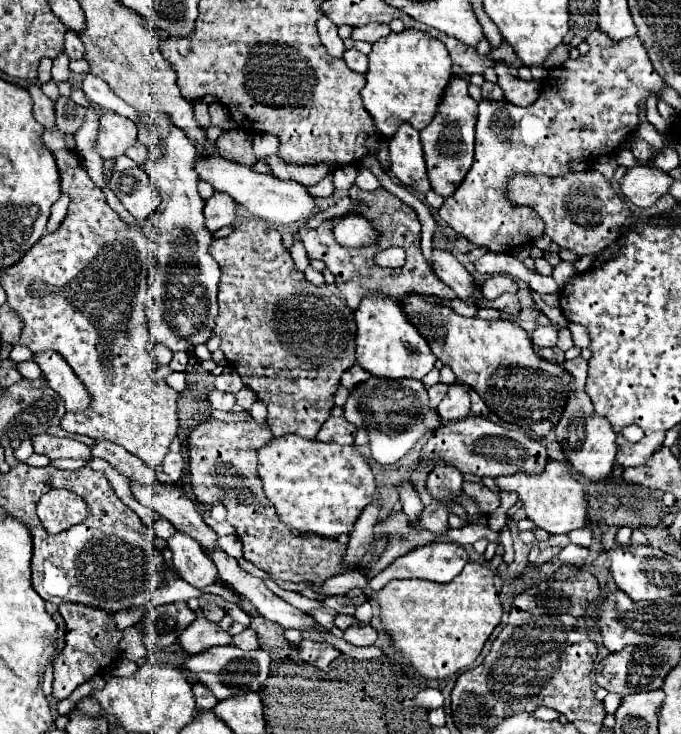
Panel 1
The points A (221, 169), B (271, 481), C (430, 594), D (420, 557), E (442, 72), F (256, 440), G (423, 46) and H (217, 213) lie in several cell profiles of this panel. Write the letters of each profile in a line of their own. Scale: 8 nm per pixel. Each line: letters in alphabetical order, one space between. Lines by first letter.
A
B
C
D
E G
F
H

